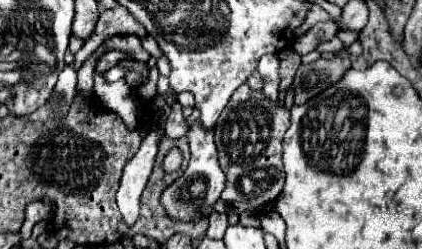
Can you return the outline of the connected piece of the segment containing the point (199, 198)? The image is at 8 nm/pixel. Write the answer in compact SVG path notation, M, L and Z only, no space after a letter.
M201 124L189 128L187 132L189 146L191 146L191 160L183 176L175 180L175 184L169 184L163 190L163 208L167 208L167 216L175 216L179 222L199 222L201 218L207 218L213 212L215 202L219 200L223 188L225 188L225 176L217 162L217 148L213 142L213 132L205 132Z

